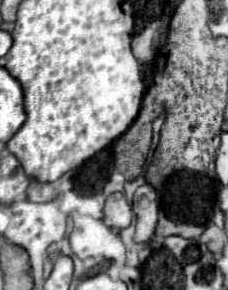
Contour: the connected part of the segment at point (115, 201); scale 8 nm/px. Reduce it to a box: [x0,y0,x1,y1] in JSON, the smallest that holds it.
[104,193,134,229]

